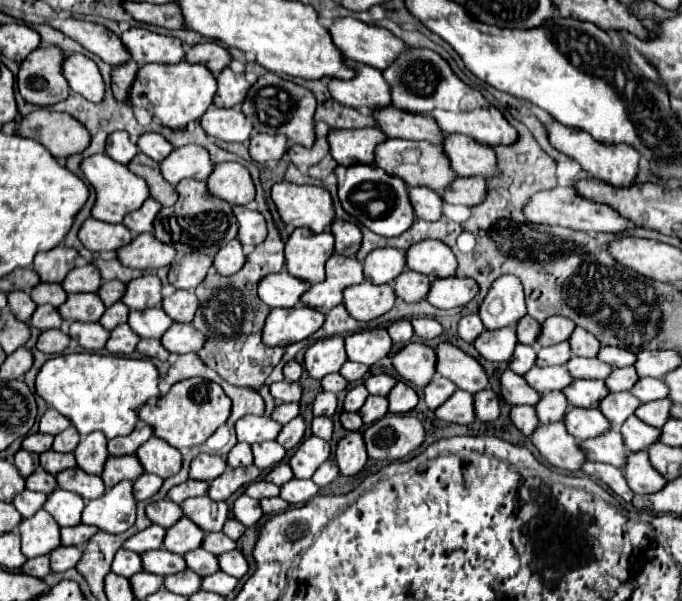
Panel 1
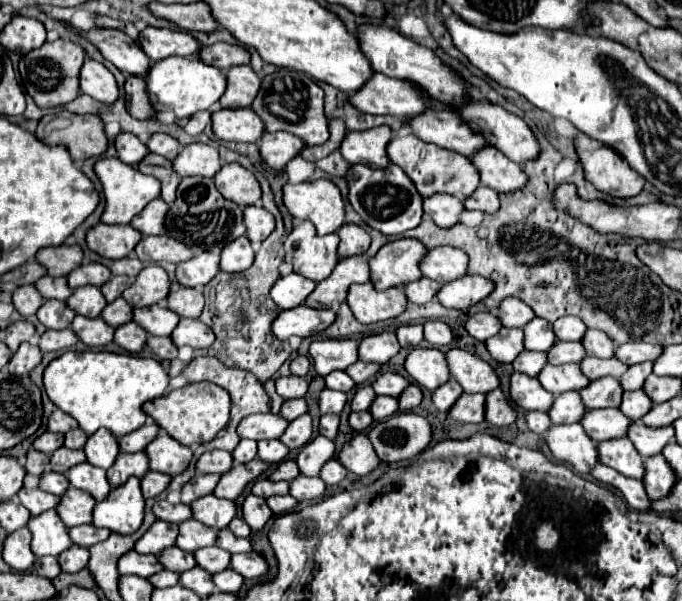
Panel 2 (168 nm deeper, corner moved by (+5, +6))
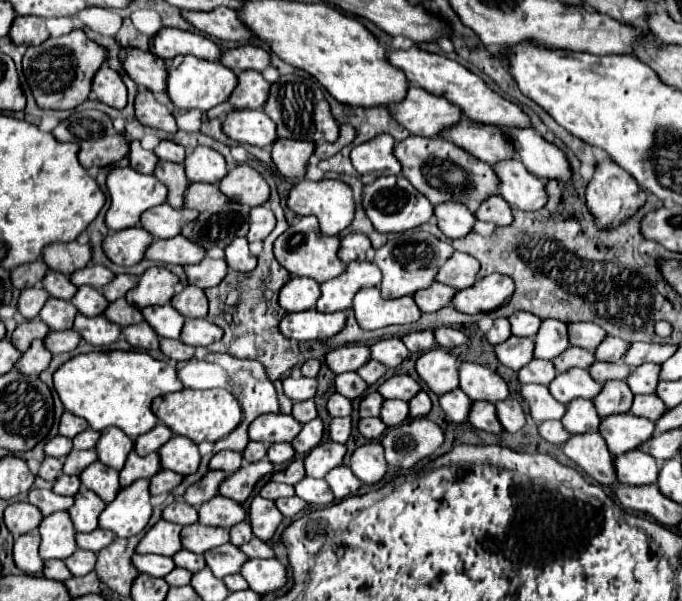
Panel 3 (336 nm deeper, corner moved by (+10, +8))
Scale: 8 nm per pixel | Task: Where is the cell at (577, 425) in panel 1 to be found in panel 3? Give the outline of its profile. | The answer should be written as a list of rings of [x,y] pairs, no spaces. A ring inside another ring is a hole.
[[[622,413],[606,417],[600,425],[600,435],[606,439],[610,453],[618,457],[620,453],[638,449],[654,435],[654,429],[656,427],[652,421],[636,417],[632,413]]]

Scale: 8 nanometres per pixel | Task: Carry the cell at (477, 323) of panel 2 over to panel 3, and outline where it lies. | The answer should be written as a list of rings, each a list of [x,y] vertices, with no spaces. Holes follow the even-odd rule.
[[[500,317],[500,319],[496,319],[496,323],[492,325],[492,329],[486,333],[486,339],[488,339],[492,345],[498,345],[498,343],[504,343],[510,335],[512,335],[512,331],[510,331],[508,319]]]

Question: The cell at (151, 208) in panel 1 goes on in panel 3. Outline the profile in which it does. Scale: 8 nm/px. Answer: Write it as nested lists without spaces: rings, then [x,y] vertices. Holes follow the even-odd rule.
[[[164,203],[156,209],[148,209],[148,213],[142,215],[140,223],[152,237],[172,239],[180,235],[186,221],[196,221],[196,217],[200,217],[200,213],[192,209],[172,209],[168,203]]]

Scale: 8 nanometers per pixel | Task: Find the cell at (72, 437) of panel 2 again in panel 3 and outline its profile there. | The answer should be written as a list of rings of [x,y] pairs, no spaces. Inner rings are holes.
[[[86,429],[84,433],[74,437],[74,449],[94,449],[96,441],[100,439],[100,433],[94,429]]]

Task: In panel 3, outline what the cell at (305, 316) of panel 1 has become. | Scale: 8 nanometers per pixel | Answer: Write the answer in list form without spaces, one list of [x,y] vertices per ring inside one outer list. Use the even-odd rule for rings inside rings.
[[[310,309],[300,313],[288,313],[280,323],[280,331],[284,333],[284,337],[294,341],[326,341],[340,333],[340,329],[344,329],[346,319],[346,311],[320,313],[316,309]]]

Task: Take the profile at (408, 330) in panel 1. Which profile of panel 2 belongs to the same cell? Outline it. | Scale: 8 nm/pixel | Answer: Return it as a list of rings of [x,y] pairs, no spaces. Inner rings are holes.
[[[411,323],[405,327],[399,327],[395,331],[401,347],[417,347],[423,341],[423,325],[421,323]]]

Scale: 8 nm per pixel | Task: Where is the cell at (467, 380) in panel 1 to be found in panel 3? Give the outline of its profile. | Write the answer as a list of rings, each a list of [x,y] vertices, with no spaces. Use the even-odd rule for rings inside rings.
[[[476,363],[460,365],[460,389],[472,401],[488,401],[488,403],[504,401],[510,395],[508,385],[500,375]]]

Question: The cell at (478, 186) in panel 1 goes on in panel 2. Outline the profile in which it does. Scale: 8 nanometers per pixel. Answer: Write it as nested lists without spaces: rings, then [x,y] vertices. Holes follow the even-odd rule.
[[[477,187],[477,191],[473,191],[473,195],[469,195],[469,199],[463,201],[467,209],[479,209],[485,213],[495,213],[499,209],[499,197],[497,191],[489,189],[489,187]]]

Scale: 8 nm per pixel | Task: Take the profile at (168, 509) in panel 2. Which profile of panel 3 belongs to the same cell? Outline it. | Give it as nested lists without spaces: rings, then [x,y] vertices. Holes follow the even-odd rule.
[[[180,501],[180,503],[172,503],[164,509],[164,519],[170,523],[178,523],[178,525],[192,525],[198,521],[198,511],[196,511],[196,507],[188,505],[186,501]]]

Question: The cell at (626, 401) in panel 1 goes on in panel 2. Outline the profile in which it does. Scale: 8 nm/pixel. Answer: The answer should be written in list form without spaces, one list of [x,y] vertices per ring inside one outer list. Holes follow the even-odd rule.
[[[639,389],[639,391],[625,391],[619,409],[623,415],[629,415],[629,419],[639,421],[651,407],[653,407],[651,399]]]

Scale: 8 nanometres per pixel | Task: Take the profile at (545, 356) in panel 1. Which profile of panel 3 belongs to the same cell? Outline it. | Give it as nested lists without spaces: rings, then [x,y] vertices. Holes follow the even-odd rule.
[[[570,347],[560,357],[554,359],[554,365],[556,365],[558,373],[564,373],[564,371],[568,371],[572,367],[588,369],[594,361],[596,361],[596,357],[594,357],[592,351],[586,351],[586,349],[580,349],[580,347]]]

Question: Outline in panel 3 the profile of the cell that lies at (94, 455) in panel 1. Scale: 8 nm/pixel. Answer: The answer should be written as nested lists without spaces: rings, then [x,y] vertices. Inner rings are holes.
[[[106,427],[96,445],[98,459],[104,465],[120,471],[128,459],[128,453],[132,451],[132,445],[134,445],[134,439],[128,437],[126,433],[122,433],[122,429]]]

